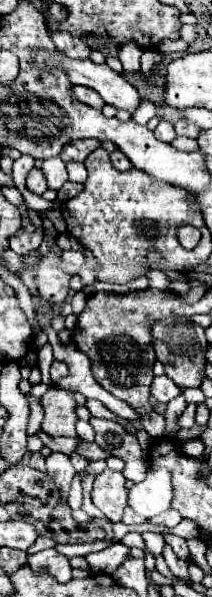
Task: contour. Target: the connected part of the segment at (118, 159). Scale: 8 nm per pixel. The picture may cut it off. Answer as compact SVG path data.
M117 149L117 151L113 151L111 153L111 163L113 163L113 167L117 167L119 171L129 171L133 165L129 163L129 159Z

